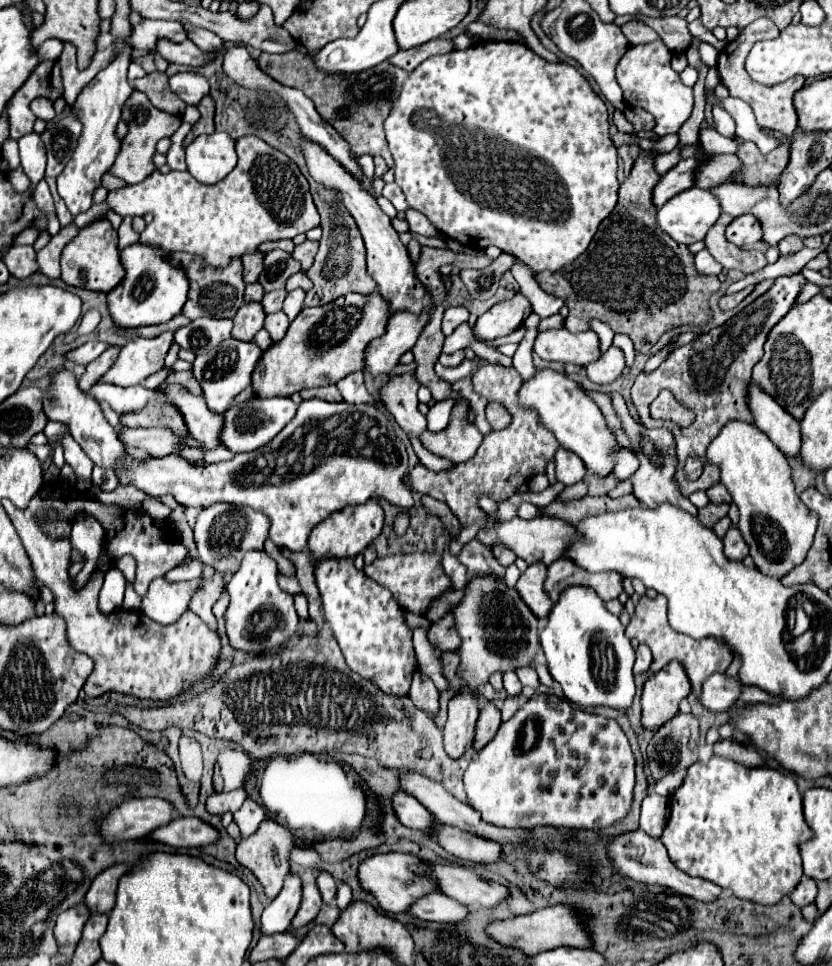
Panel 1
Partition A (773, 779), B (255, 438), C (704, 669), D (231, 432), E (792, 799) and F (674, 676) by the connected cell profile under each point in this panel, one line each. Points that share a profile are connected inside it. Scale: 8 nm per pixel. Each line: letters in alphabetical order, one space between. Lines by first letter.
A E
B D
C
F

